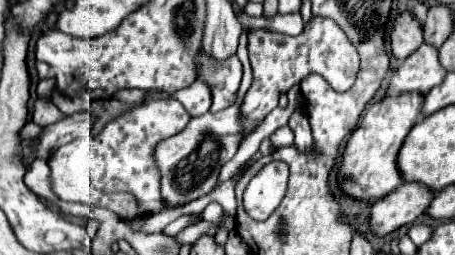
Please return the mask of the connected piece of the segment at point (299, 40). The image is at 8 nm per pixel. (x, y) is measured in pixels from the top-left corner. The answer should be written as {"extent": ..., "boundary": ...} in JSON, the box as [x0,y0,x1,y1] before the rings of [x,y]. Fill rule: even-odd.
{"extent":[243,16,359,122],"boundary":[[[313,16],[299,36],[287,36],[267,30],[249,32],[249,60],[253,68],[253,84],[243,96],[243,122],[263,122],[277,106],[279,94],[301,82],[307,74],[321,74],[333,90],[343,92],[353,86],[359,70],[359,54],[345,32],[329,18]]]}

